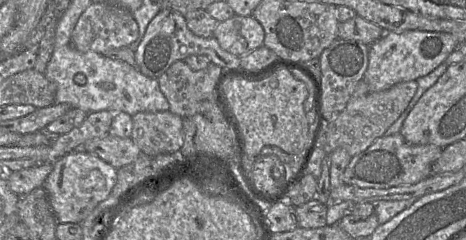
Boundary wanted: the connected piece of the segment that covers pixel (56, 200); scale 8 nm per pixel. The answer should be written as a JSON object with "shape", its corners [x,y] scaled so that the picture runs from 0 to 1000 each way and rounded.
{"shape":[[[161,625],[116,675],[94,788],[124,929],[172,933],[212,846],[236,829],[249,754],[249,700],[204,642]]]}

